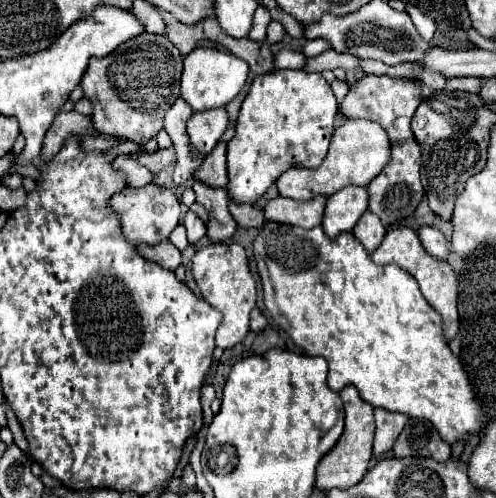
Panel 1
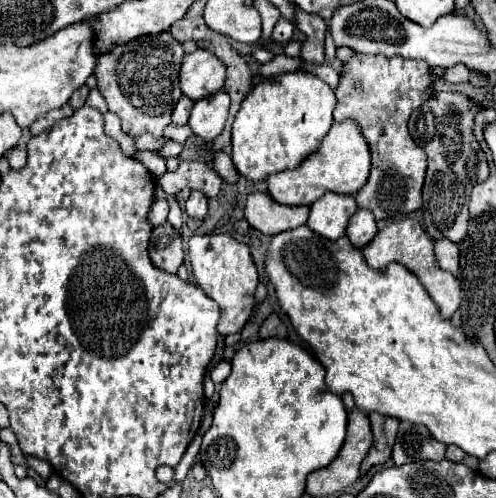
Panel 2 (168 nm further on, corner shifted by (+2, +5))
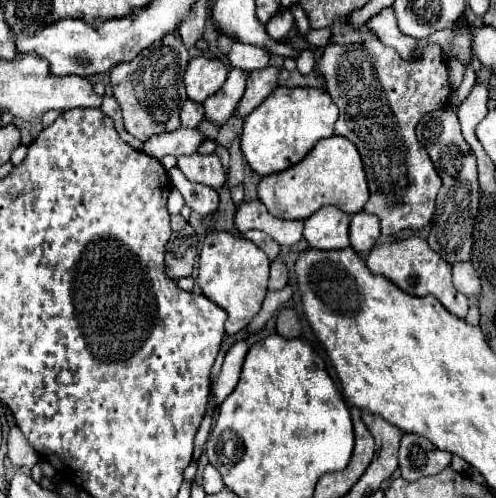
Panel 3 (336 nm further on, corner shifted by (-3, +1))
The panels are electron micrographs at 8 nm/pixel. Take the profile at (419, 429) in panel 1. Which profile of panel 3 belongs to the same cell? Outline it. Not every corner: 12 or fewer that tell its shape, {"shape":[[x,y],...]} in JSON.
{"shape":[[403,434],[399,470],[409,482],[439,474],[451,452]]}

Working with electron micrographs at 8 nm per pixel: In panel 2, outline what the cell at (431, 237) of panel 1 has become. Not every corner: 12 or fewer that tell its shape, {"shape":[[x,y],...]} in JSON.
{"shape":[[436,240],[440,268],[456,276],[460,250],[450,240]]}

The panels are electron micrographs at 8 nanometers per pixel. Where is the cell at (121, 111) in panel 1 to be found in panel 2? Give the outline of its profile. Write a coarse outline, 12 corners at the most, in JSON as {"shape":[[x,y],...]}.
{"shape":[[170,32],[98,56],[124,132],[162,136],[184,50]]}

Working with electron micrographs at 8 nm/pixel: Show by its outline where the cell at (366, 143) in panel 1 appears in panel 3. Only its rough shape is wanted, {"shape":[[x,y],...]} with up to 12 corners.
{"shape":[[345,136],[323,138],[295,166],[261,178],[277,218],[305,220],[369,198],[363,160]]}

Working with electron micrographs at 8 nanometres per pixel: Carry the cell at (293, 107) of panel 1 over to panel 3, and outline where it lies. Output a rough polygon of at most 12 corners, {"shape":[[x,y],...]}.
{"shape":[[275,88],[243,122],[259,176],[333,136],[325,90]]}

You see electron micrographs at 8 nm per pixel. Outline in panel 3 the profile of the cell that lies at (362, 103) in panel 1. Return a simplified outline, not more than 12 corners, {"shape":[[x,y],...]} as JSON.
{"shape":[[335,20],[315,70],[363,158],[381,234],[431,222],[415,126],[451,94],[437,46],[407,62]]}

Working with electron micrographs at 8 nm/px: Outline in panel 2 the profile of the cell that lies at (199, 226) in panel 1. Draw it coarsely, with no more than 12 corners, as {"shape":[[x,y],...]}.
{"shape":[[192,190],[186,200],[186,214],[204,218],[208,198],[200,190]]}

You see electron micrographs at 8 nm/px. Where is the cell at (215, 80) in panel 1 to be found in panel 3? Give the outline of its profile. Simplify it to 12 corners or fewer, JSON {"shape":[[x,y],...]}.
{"shape":[[193,58],[185,72],[187,96],[203,102],[227,80],[215,58]]}

